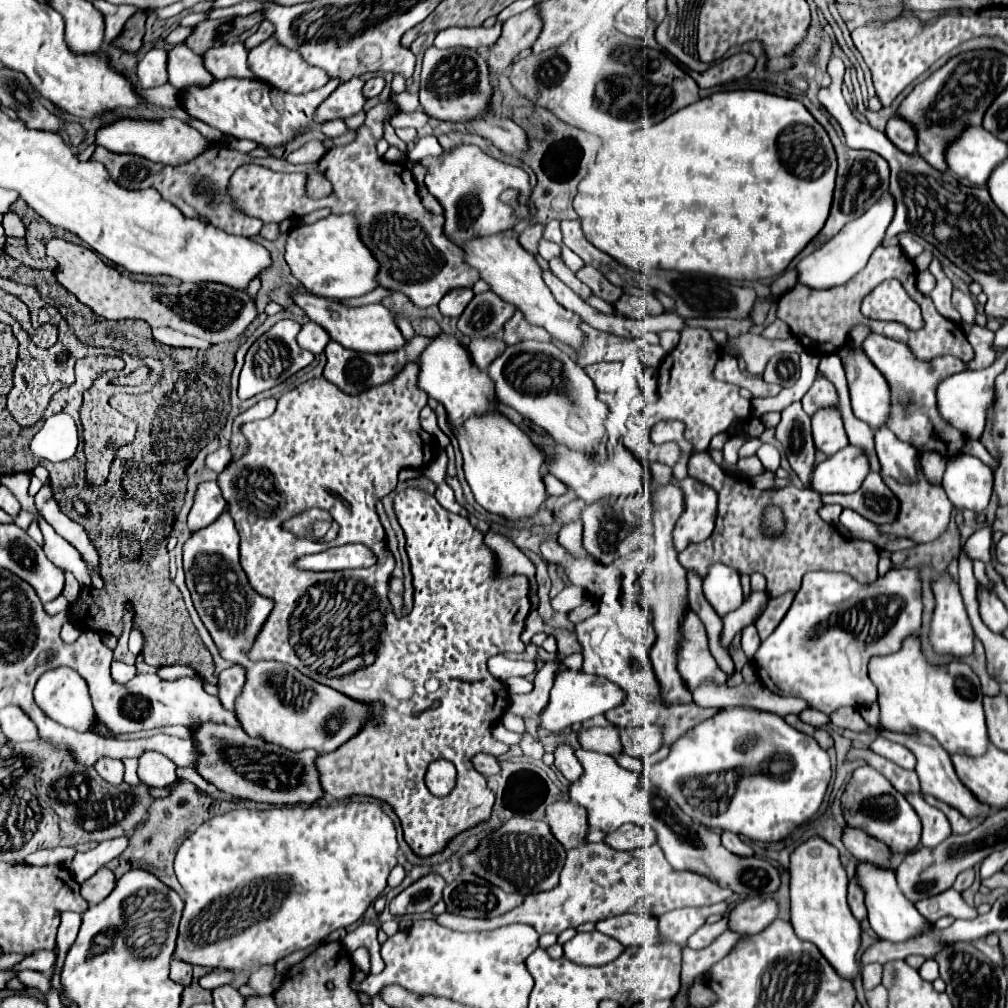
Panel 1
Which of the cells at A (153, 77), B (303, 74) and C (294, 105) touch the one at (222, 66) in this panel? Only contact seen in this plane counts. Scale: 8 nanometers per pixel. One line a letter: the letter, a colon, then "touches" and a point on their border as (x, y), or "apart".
A: apart
B: touches (247, 64)
C: touches (233, 77)

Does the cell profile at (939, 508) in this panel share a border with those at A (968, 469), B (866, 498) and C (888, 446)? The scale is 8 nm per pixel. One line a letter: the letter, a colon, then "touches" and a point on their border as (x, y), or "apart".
A: touches (948, 498)
B: touches (898, 499)
C: touches (903, 483)

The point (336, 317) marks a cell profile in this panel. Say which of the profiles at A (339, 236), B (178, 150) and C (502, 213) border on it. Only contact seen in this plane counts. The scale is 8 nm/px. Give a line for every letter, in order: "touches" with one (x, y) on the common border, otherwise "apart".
A: touches (322, 296)
B: apart
C: apart

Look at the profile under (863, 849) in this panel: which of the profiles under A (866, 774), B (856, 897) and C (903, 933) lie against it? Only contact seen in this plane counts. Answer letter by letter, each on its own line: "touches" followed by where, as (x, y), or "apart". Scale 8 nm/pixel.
A: touches (872, 836)
B: apart
C: touches (874, 864)

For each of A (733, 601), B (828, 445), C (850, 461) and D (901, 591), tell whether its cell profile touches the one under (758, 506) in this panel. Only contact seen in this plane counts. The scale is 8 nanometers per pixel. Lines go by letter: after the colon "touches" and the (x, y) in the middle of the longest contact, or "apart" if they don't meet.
A: touches (721, 562)
B: apart
C: touches (814, 491)
D: touches (835, 570)

